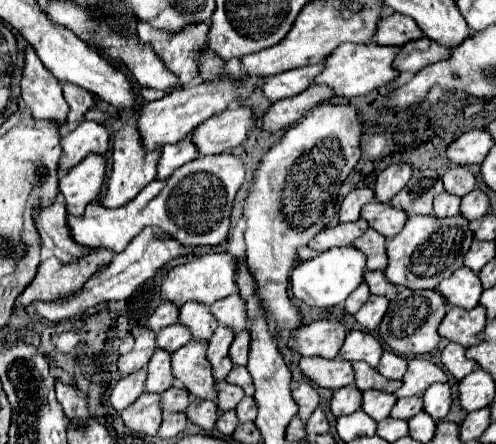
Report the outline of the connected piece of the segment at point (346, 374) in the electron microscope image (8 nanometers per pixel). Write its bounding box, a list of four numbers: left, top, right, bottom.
[299,356,355,390]

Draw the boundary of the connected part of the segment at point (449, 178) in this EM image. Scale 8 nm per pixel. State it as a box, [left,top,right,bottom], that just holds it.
[443,166,477,196]

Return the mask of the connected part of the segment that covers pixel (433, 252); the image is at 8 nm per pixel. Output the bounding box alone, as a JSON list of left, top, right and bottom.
[385,214,473,290]

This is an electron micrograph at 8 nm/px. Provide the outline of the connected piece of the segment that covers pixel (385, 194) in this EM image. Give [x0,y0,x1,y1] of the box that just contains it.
[375,164,413,202]

